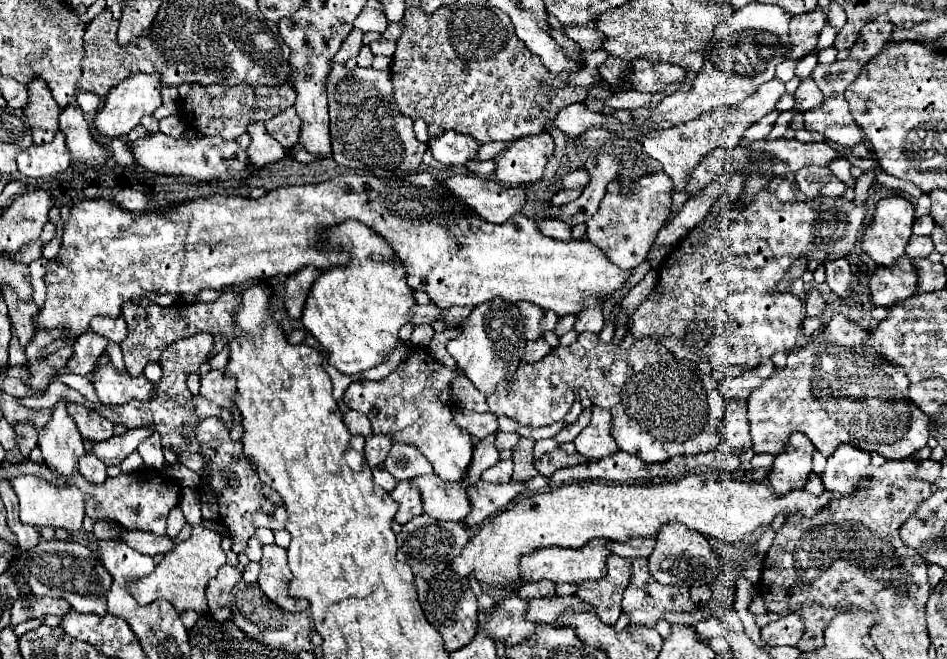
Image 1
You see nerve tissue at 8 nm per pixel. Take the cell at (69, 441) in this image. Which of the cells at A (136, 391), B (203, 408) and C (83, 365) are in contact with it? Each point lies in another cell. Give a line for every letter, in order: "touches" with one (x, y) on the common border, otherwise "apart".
A: apart
B: apart
C: apart

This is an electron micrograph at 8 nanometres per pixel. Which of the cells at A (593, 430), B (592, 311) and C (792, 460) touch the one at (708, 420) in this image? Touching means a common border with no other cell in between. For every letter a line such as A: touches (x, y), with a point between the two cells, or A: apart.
A: touches (611, 423)
B: touches (589, 331)
C: apart

